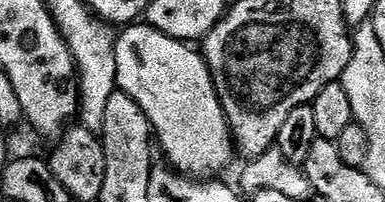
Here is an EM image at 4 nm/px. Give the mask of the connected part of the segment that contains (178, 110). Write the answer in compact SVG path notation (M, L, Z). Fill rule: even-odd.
M132 23L126 26L115 38L117 89L118 92L128 93L151 121L154 140L167 156L166 164L192 179L207 179L212 175L219 175L219 172L230 163L233 138L207 61L203 58L202 52L195 50L194 53L191 49L194 48L188 42L173 39L157 31L152 25Z

